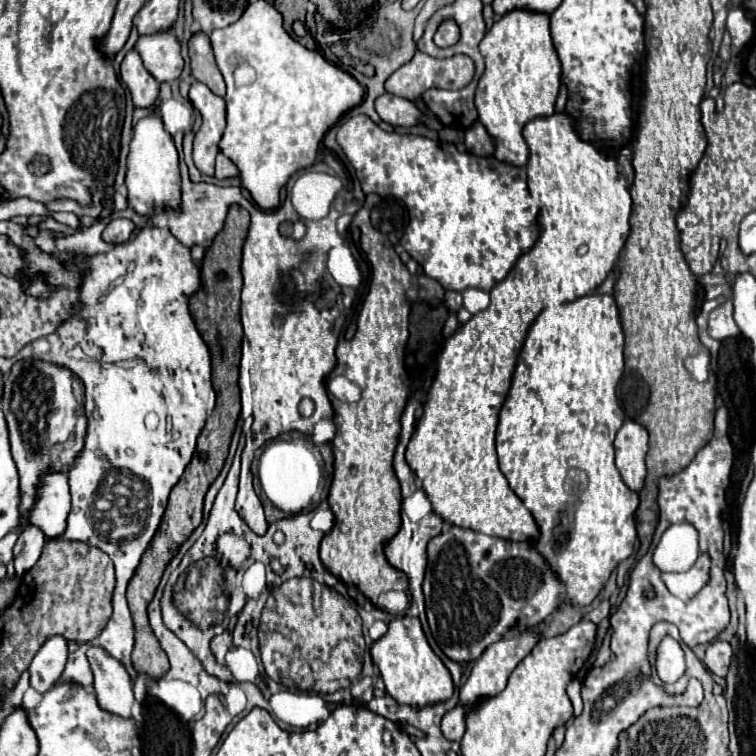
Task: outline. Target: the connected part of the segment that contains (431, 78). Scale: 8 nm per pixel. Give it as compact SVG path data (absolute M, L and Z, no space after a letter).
M415 52L413 60L407 62L405 66L401 66L397 72L393 72L389 76L389 80L385 82L385 90L395 94L395 96L401 96L401 98L407 98L411 102L417 102L421 100L423 92L429 90L429 88L447 88L447 90L459 90L463 86L467 86L473 78L473 72L475 72L475 64L469 56L463 56L463 54L457 54L453 58L445 58L445 60L437 60L437 58L431 58L429 54L423 54L423 52Z

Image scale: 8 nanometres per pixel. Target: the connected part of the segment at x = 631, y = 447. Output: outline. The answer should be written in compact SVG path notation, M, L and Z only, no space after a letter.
M631 418L625 420L615 438L615 464L621 472L623 482L635 492L643 488L647 450L649 450L647 430Z

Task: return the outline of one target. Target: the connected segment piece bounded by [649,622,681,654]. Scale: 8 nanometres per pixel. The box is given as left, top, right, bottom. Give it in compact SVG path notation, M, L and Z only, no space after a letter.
M659 622L653 626L649 637L649 654L652 649L656 649L665 636L676 637L681 641L677 627L668 622Z

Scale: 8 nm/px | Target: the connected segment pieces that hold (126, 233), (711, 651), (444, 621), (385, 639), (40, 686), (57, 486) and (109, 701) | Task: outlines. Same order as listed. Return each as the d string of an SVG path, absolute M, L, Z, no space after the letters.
M117 218L117 220L111 220L103 232L103 240L107 244L121 244L121 242L127 242L129 236L133 234L133 228L135 224L131 220L123 220L123 218Z
M715 640L707 646L707 652L705 652L705 664L707 668L715 674L715 676L721 676L725 678L727 672L729 672L729 662L731 662L734 655L734 650L729 646L729 642L721 642L721 640Z
M451 526L441 536L435 536L427 546L429 562L423 582L427 620L431 634L443 654L453 662L475 662L481 652L495 640L499 640L509 628L519 628L523 624L541 624L551 612L557 610L559 598L563 594L563 584L547 568L541 554L527 542L501 540L495 536L485 536L475 530L465 530Z
M401 616L393 618L387 624L387 632L373 642L371 646L373 662L379 668L379 674L385 682L385 690L393 696L399 704L409 706L427 706L435 702L443 702L453 694L453 680L445 664L433 654L419 618L415 616Z
M63 636L49 638L35 654L29 666L29 684L37 692L45 694L57 680L67 662L67 640Z
M53 472L41 480L37 502L29 514L29 522L39 526L47 538L59 538L67 528L71 510L67 474Z
M95 646L89 648L87 658L95 674L93 688L99 708L121 718L131 718L133 686L127 670L117 660L113 660L105 650Z

